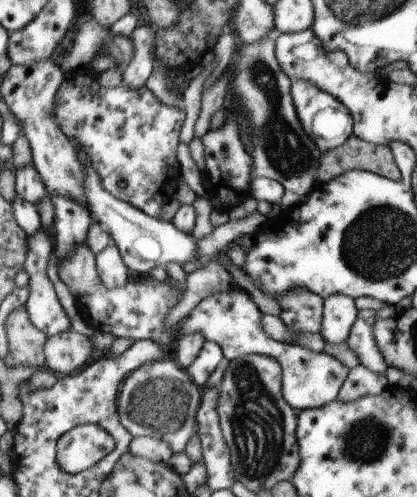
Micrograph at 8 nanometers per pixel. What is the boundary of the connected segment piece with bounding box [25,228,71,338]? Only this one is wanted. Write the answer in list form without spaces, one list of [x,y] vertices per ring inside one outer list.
[[[41,228],[41,232],[37,236],[29,238],[29,252],[27,252],[27,260],[25,260],[25,272],[29,274],[29,298],[27,298],[27,304],[25,304],[25,312],[29,314],[29,320],[33,322],[33,326],[39,332],[43,332],[47,338],[49,336],[59,336],[59,334],[71,330],[69,320],[67,320],[63,308],[59,306],[57,296],[53,292],[53,286],[51,286],[47,274],[45,274],[51,248],[53,248],[53,244],[49,240],[49,234]]]

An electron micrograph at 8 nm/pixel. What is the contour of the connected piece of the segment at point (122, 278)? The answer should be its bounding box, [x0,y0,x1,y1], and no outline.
[95,244,131,288]

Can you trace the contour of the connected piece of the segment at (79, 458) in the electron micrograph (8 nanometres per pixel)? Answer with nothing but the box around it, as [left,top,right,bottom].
[57,424,115,474]

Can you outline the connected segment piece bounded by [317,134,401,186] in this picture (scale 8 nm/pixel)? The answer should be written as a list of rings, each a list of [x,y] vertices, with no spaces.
[[[349,136],[341,146],[323,152],[317,168],[317,186],[349,172],[349,170],[363,170],[377,174],[381,178],[397,182],[401,178],[401,172],[395,164],[395,158],[391,156],[389,146],[377,146],[369,144],[357,136]]]

